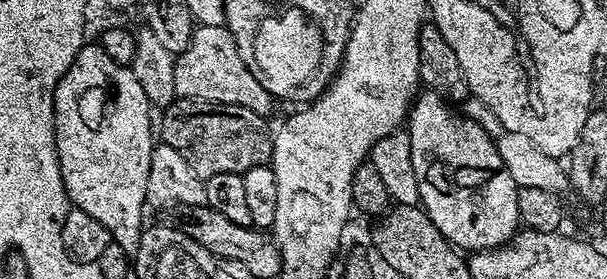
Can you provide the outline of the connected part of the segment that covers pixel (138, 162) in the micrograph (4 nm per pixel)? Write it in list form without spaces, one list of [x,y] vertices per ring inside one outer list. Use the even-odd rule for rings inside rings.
[[[97,42],[82,46],[56,85],[54,140],[66,196],[77,210],[100,221],[113,243],[131,257],[140,249],[142,210],[148,207],[148,169],[156,146],[150,114],[150,102],[133,71],[112,61]]]

